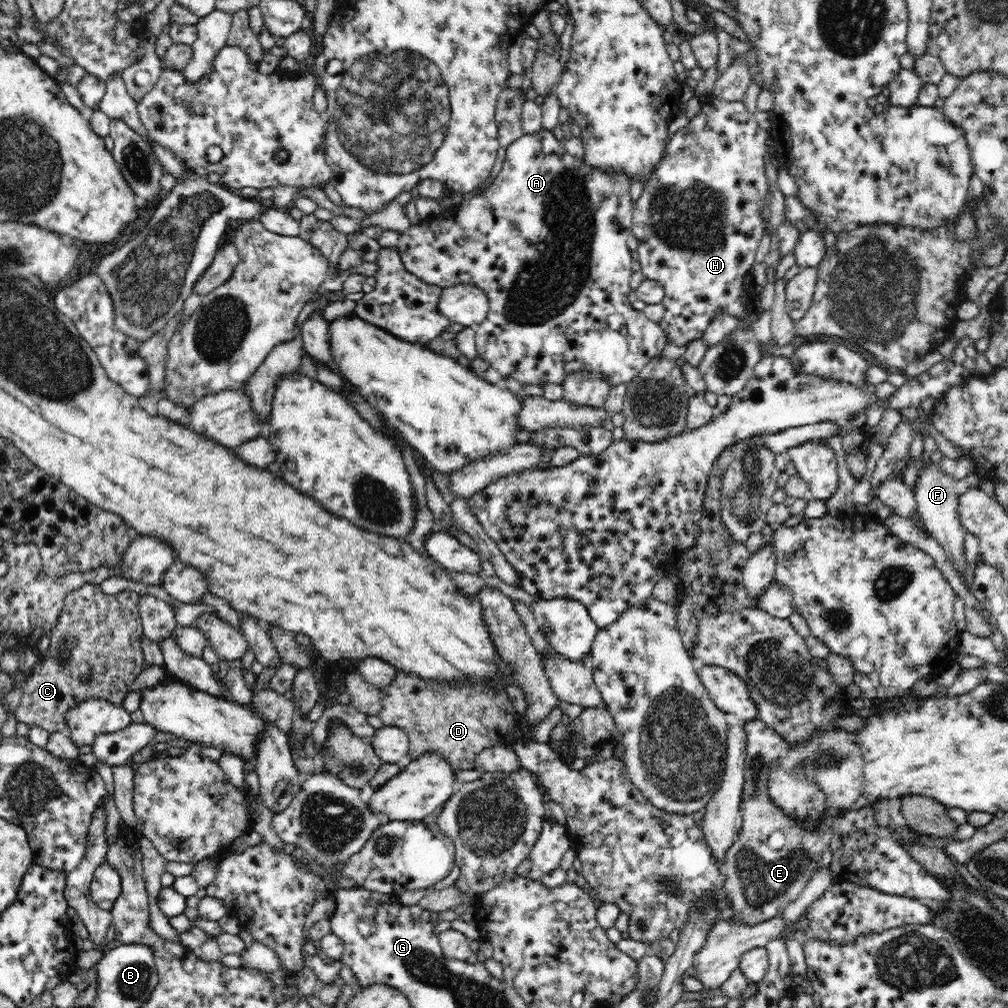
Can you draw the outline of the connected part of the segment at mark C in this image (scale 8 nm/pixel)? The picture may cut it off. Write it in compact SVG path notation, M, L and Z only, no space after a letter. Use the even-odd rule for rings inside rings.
M84 584L82 588L69 592L64 597L61 611L49 636L49 646L44 651L37 650L37 662L27 673L21 702L13 711L17 722L40 726L50 733L65 732L65 712L85 698L96 697L106 699L115 705L120 704L122 697L128 693L124 689L124 682L131 684L136 674L140 674L146 668L141 657L140 643L143 628L138 612L138 597L136 591L128 589L106 595L100 591L98 584Z

